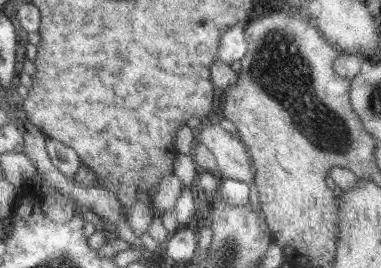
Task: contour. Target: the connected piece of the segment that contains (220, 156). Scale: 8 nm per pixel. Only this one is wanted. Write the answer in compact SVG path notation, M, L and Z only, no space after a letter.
M204 121L196 130L196 142L202 143L213 152L221 178L230 178L247 183L254 181L253 162L244 141L220 127L219 123Z

